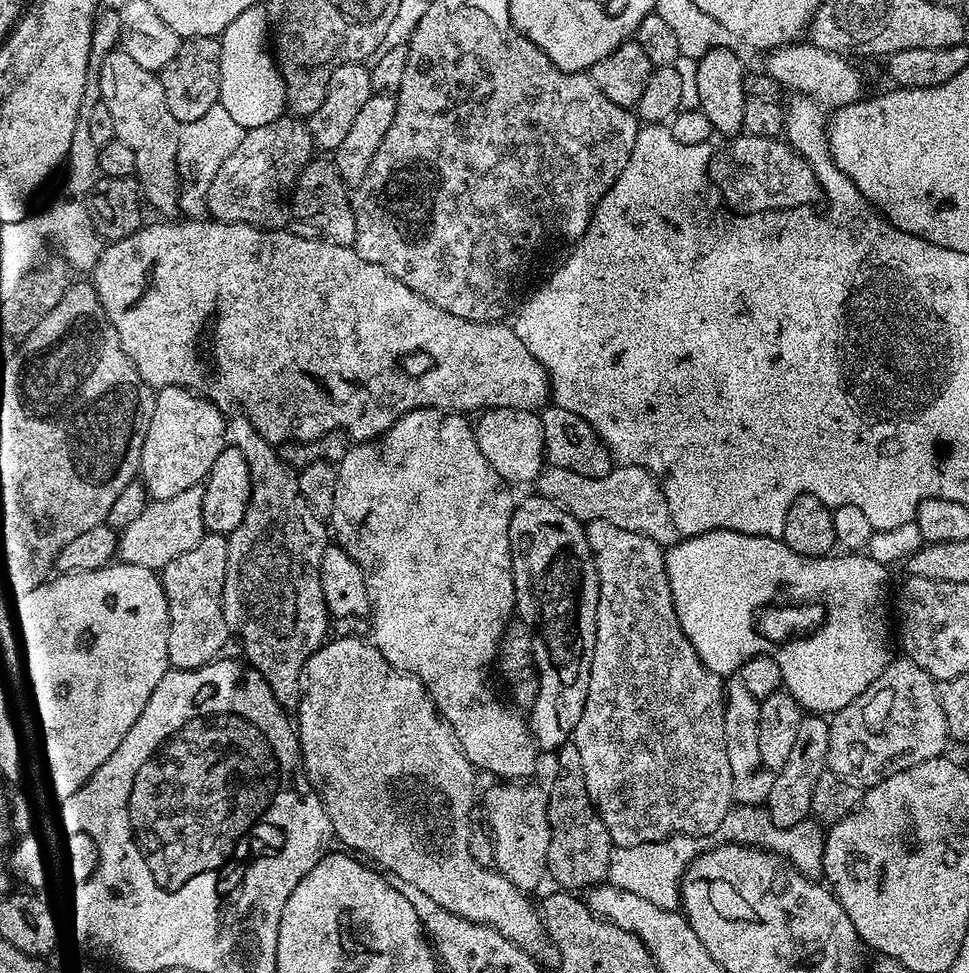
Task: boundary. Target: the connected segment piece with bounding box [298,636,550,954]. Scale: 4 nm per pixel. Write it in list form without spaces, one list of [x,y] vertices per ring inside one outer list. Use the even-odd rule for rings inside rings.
[[[338,636],[321,644],[320,649],[309,660],[301,706],[298,735],[303,751],[310,754],[310,760],[316,763],[316,768],[320,771],[325,786],[332,791],[332,802],[330,800],[330,804],[334,809],[335,819],[338,821],[338,836],[339,839],[341,836],[349,844],[349,846],[347,845],[349,849],[357,848],[357,850],[352,850],[357,853],[365,852],[365,854],[360,853],[365,857],[373,856],[377,860],[375,863],[381,869],[389,868],[389,870],[384,870],[391,873],[393,877],[401,876],[407,885],[414,884],[421,890],[428,892],[438,904],[462,916],[464,919],[473,920],[474,923],[488,924],[494,930],[500,931],[505,938],[512,940],[522,950],[540,954],[544,947],[546,949],[549,947],[550,941],[544,927],[541,909],[537,905],[536,908],[532,905],[532,900],[528,897],[531,895],[525,889],[512,883],[503,872],[495,867],[489,866],[487,868],[482,861],[476,860],[475,854],[472,853],[472,807],[476,804],[477,769],[469,756],[465,754],[464,748],[455,733],[452,732],[451,724],[441,715],[432,693],[425,688],[418,677],[405,669],[396,667],[393,661],[380,652],[375,643],[359,636]]]

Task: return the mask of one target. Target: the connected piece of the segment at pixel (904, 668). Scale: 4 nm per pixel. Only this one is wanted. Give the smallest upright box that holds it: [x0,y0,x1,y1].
[827,658,950,790]

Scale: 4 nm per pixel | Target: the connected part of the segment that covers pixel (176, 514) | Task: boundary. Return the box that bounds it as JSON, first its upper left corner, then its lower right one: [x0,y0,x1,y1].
[119,486,206,570]

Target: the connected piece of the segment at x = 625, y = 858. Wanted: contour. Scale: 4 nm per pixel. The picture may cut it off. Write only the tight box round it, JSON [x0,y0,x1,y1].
[610,836,698,909]

